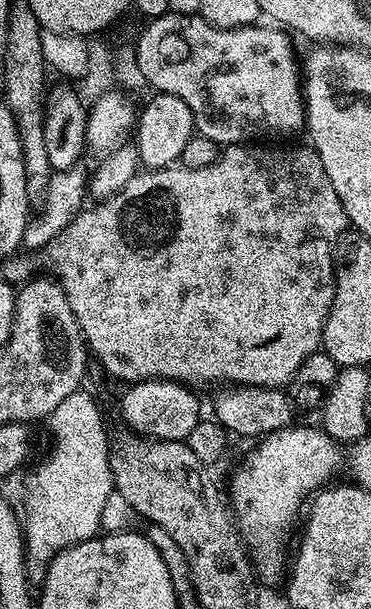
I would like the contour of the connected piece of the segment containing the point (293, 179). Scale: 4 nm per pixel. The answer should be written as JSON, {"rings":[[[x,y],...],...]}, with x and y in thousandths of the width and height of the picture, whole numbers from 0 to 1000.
{"rings":[[[623,236],[609,243],[593,245],[590,256],[580,266],[547,276],[509,276],[474,269],[466,273],[442,273],[437,279],[388,278],[364,286],[315,322],[264,335],[237,337],[213,345],[199,358],[178,373],[124,406],[121,417],[137,429],[135,448],[170,468],[175,486],[186,493],[186,506],[197,506],[208,532],[224,542],[224,560],[235,563],[237,576],[261,593],[278,599],[280,608],[302,614],[310,621],[323,621],[332,631],[361,631],[367,627],[399,627],[404,621],[445,621],[456,627],[488,627],[499,634],[539,637],[558,634],[566,627],[601,627],[590,631],[631,631],[639,634],[736,634],[763,637],[792,621],[795,612],[822,598],[822,591],[852,575],[863,573],[871,560],[871,540],[881,530],[881,521],[892,511],[892,501],[903,491],[903,433],[898,419],[903,402],[914,397],[914,389],[938,376],[935,350],[908,322],[908,309],[887,296],[887,282],[876,282],[876,269],[865,269],[865,256],[836,238],[819,240],[666,240],[668,236]]]}

